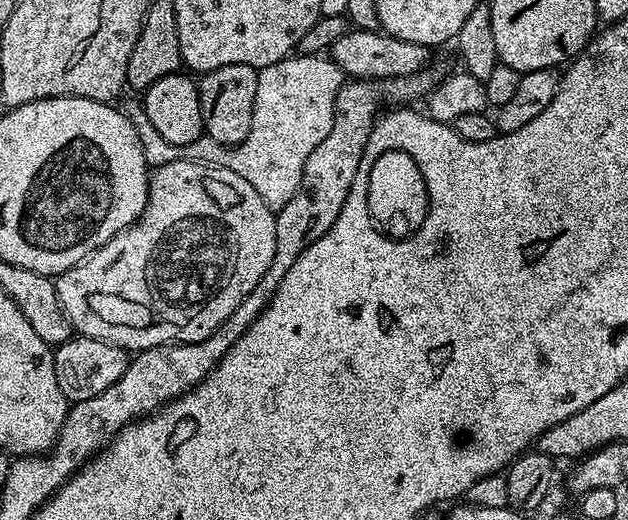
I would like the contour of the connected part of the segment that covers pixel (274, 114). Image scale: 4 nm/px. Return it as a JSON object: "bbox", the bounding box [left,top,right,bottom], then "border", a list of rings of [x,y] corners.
{"bbox":[128,54,344,210],"border":[[[291,54],[286,59],[276,62],[267,68],[258,69],[258,81],[256,82],[256,106],[252,110],[252,130],[248,130],[248,138],[244,138],[244,142],[236,145],[221,144],[216,142],[216,138],[203,134],[200,138],[196,138],[196,142],[188,142],[183,148],[178,148],[172,142],[168,142],[165,138],[160,138],[160,134],[156,130],[156,126],[152,126],[152,122],[148,122],[148,114],[145,107],[141,103],[134,104],[128,108],[128,115],[132,126],[136,126],[136,134],[140,134],[140,146],[144,146],[144,158],[151,169],[164,166],[168,162],[176,162],[177,160],[191,160],[197,164],[209,164],[211,168],[227,168],[236,174],[240,174],[240,178],[244,178],[244,182],[248,182],[252,186],[252,190],[256,190],[256,194],[260,194],[260,198],[264,198],[264,202],[269,208],[275,210],[283,208],[286,203],[294,199],[294,195],[298,193],[298,187],[302,181],[304,174],[304,162],[308,162],[308,154],[312,154],[312,150],[316,150],[316,146],[320,146],[320,142],[324,142],[324,138],[328,138],[328,130],[332,130],[334,125],[334,111],[336,110],[336,94],[340,94],[344,83],[344,73],[340,70],[340,66],[336,66],[336,62],[329,55],[319,54],[316,56],[304,56],[301,54]]]}

